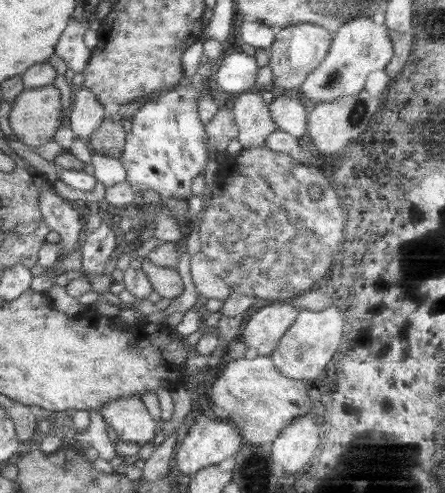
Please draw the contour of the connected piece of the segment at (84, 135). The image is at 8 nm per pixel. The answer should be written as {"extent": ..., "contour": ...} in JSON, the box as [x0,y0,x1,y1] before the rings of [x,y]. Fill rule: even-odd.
{"extent":[69,86,104,144],"contour":[[[86,86],[73,97],[73,110],[69,112],[71,130],[89,144],[90,136],[104,119],[104,105]]]}

